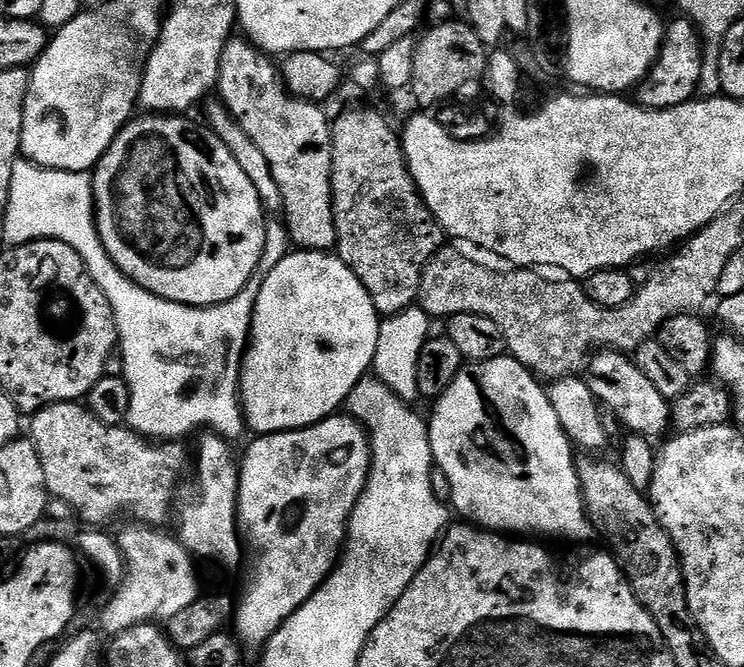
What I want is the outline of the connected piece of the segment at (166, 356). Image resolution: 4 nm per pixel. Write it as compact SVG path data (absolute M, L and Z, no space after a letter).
M23 158L17 160L14 166L14 179L10 182L10 202L6 210L6 230L2 233L2 240L5 240L5 245L8 246L29 244L32 240L61 240L62 242L66 242L66 246L70 246L80 255L82 262L88 267L90 278L94 278L98 290L102 290L102 294L106 294L106 298L110 302L110 306L116 315L118 351L124 355L123 378L125 382L127 382L128 389L130 390L130 410L128 411L126 424L133 432L137 432L138 435L153 442L174 442L179 438L184 438L180 436L190 435L195 428L204 427L208 427L204 429L211 430L215 435L222 436L229 442L236 442L236 439L238 439L243 432L246 432L244 406L240 403L240 365L244 363L244 354L252 334L252 315L254 314L254 306L258 302L258 294L262 290L262 282L266 282L270 270L274 270L274 266L278 266L278 262L282 262L282 258L286 258L290 251L288 230L279 219L272 218L267 221L264 253L262 254L260 264L257 266L255 274L250 278L250 282L246 282L246 286L242 286L242 290L238 294L234 294L234 298L230 298L230 302L222 302L221 304L215 304L209 308L195 308L189 304L170 302L166 298L155 296L154 293L148 292L142 286L135 284L129 276L122 274L122 270L120 270L110 258L110 254L106 250L106 246L102 242L102 238L96 229L96 199L92 193L91 175L86 172L59 172L53 168L39 168L37 164L33 164Z

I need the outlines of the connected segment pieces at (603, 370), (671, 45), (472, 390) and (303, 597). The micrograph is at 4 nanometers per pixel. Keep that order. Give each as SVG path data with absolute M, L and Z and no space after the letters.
M600 350L589 359L586 365L586 379L590 390L609 413L613 412L629 429L629 433L649 438L663 437L672 423L672 409L669 401L658 394L650 378L638 370L631 355L611 350Z
M679 18L667 25L664 46L660 57L635 89L634 96L642 108L673 108L693 99L700 90L700 75L704 65L706 45L696 29L696 25L687 18Z
M505 354L494 358L493 360L478 360L465 363L461 368L458 378L450 382L450 386L435 401L436 409L432 412L432 420L427 421L428 437L432 447L432 459L435 467L450 478L450 490L452 491L453 509L457 508L461 512L465 521L479 526L484 530L491 530L497 534L524 534L520 532L529 532L529 537L544 538L540 536L561 536L564 540L584 540L589 535L593 535L594 529L592 523L588 520L588 511L584 509L584 495L580 493L580 479L576 473L577 457L572 456L574 445L569 440L564 428L558 422L558 414L554 414L554 406L550 406L550 398L545 385L533 373L529 372L524 365L513 360L511 355Z
M348 414L327 416L309 428L271 432L269 436L257 435L255 439L245 450L244 460L242 456L239 461L236 523L247 555L249 552L256 561L252 564L252 585L234 612L234 632L241 645L260 650L332 575L332 569L342 555L348 520L368 484L368 474L372 470L372 446L364 425Z

